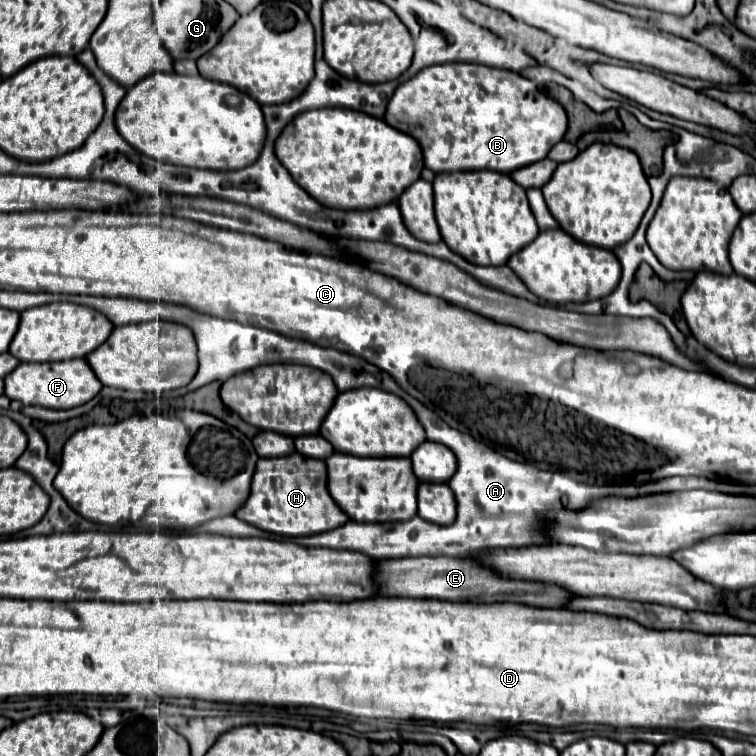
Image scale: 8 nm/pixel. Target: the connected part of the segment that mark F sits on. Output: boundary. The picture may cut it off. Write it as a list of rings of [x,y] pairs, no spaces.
[[[73,358],[63,362],[43,362],[43,364],[25,364],[21,362],[9,376],[5,376],[5,394],[11,400],[19,400],[21,404],[35,404],[43,408],[67,410],[89,402],[103,384],[91,372],[91,366],[85,358]]]

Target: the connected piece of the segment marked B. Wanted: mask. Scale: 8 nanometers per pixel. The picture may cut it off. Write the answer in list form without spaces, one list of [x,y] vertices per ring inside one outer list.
[[[467,62],[439,64],[421,70],[395,90],[385,118],[393,128],[407,132],[421,144],[425,166],[435,174],[457,170],[499,170],[503,174],[511,174],[515,168],[543,160],[551,146],[563,140],[567,130],[567,114],[563,106],[539,92],[531,80],[511,70]]]

